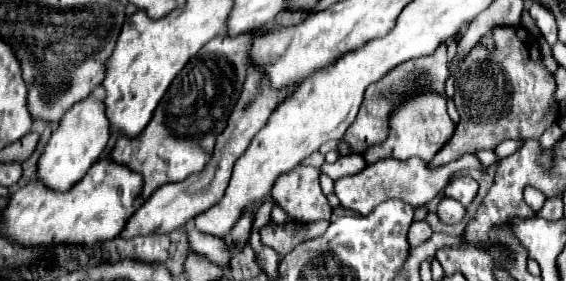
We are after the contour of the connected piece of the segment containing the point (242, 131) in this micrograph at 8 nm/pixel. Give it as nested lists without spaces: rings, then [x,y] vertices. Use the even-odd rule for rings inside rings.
[[[248,70],[246,82],[244,82],[244,90],[228,118],[228,126],[224,128],[224,132],[218,136],[216,140],[216,148],[214,154],[210,158],[210,162],[204,166],[202,172],[188,176],[182,182],[174,182],[174,184],[166,184],[160,186],[126,222],[124,230],[120,232],[120,238],[124,240],[132,240],[134,236],[160,236],[160,234],[170,234],[174,230],[178,230],[180,226],[184,226],[188,220],[192,220],[196,214],[212,208],[214,204],[220,202],[220,198],[224,196],[224,190],[228,186],[230,174],[232,174],[232,166],[234,162],[242,156],[242,152],[248,148],[250,140],[256,136],[256,132],[268,122],[268,116],[274,112],[274,108],[286,98],[286,92],[276,92],[268,86],[268,80],[258,72],[258,70]]]

